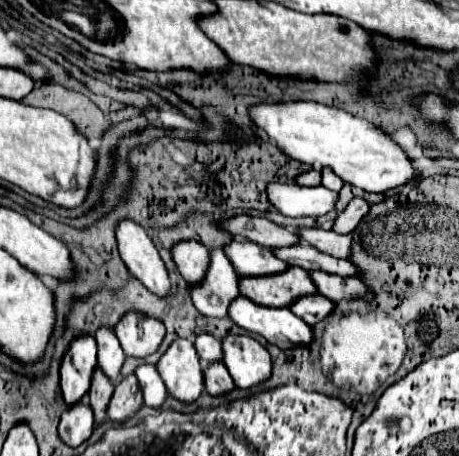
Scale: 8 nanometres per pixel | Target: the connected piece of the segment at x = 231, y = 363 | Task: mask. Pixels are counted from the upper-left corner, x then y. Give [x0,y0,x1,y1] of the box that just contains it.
[222,335,272,389]

